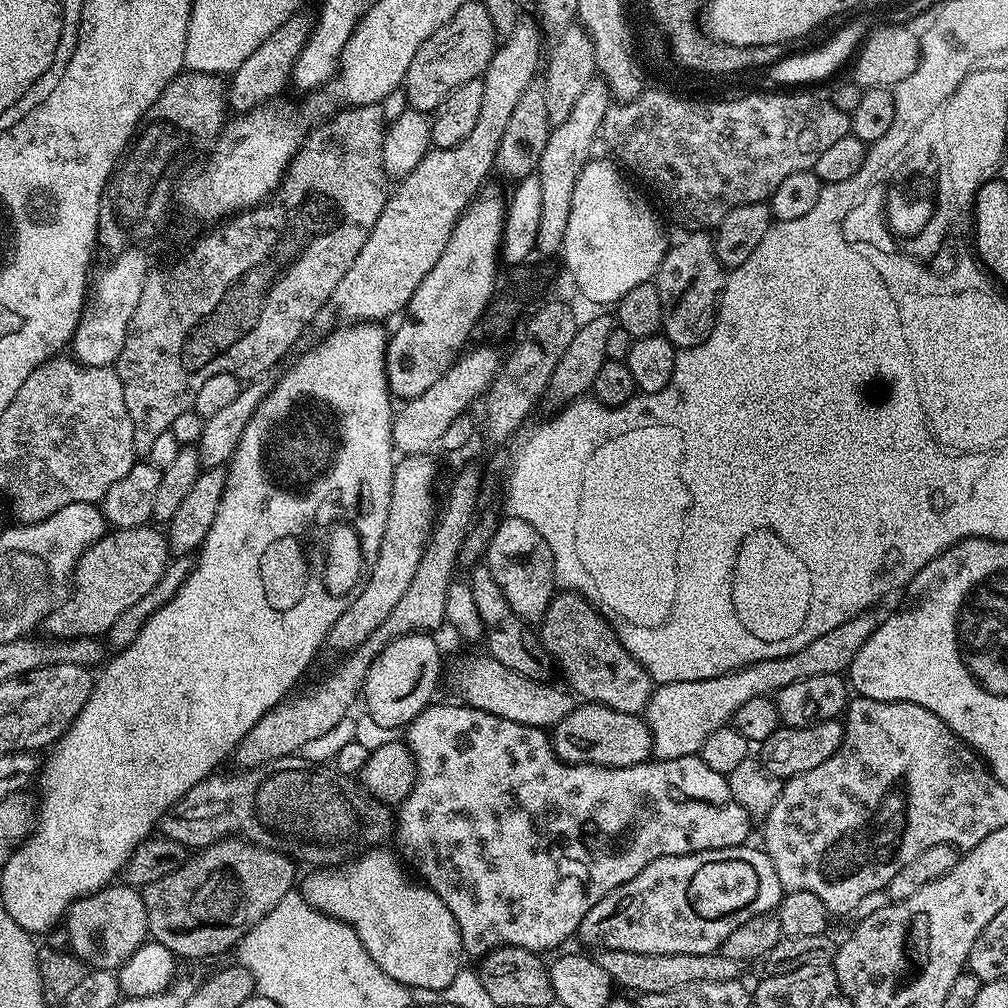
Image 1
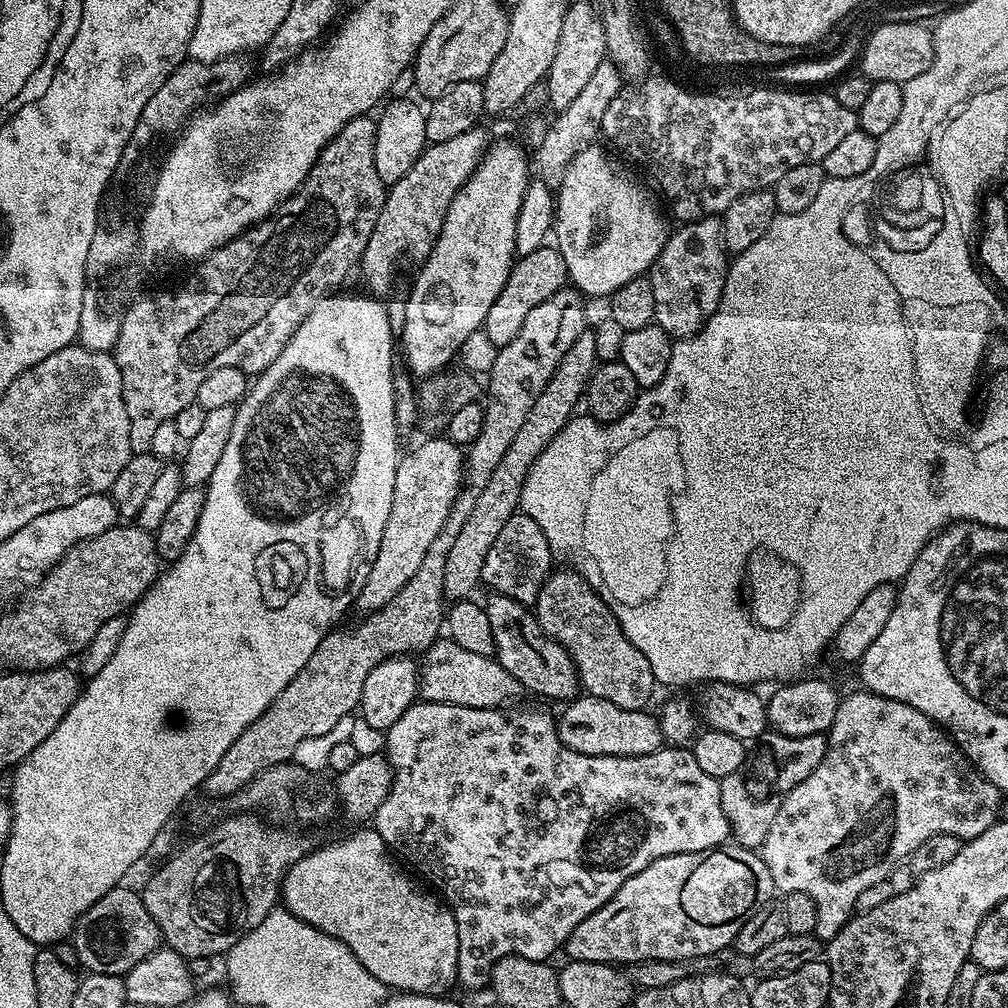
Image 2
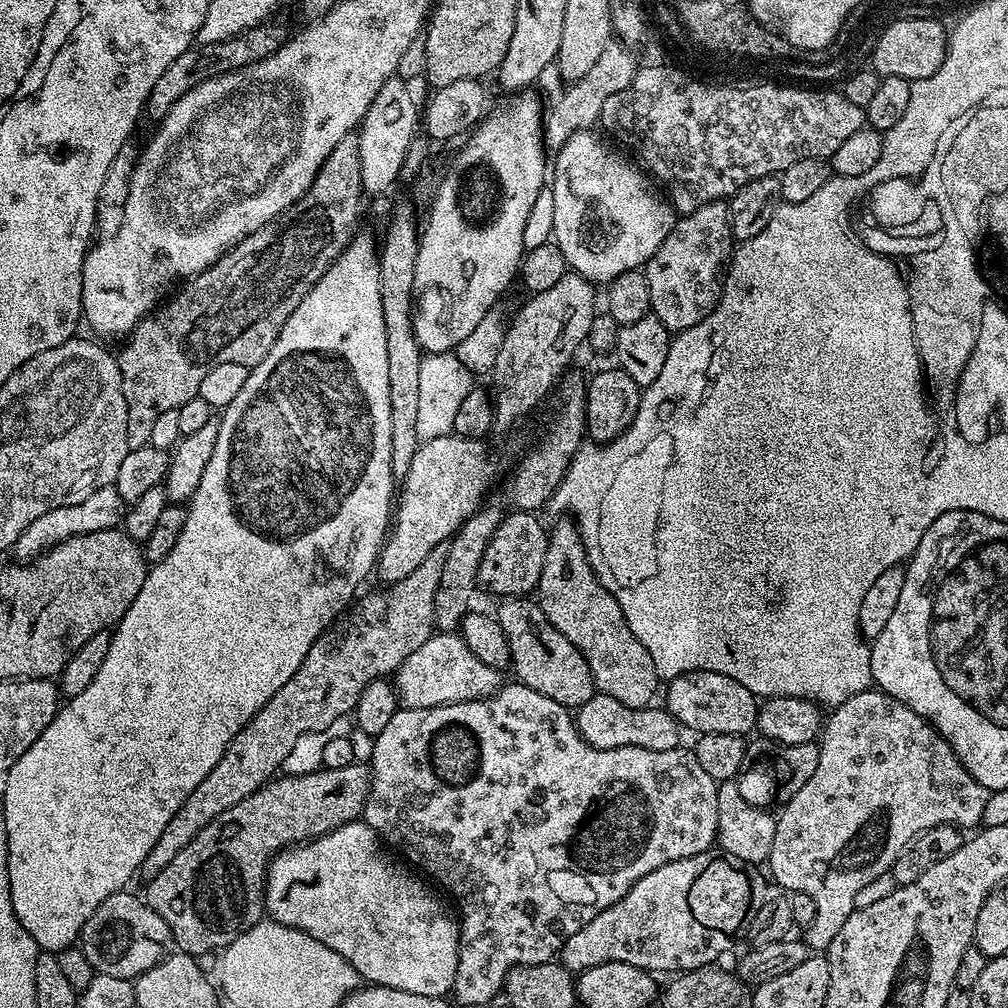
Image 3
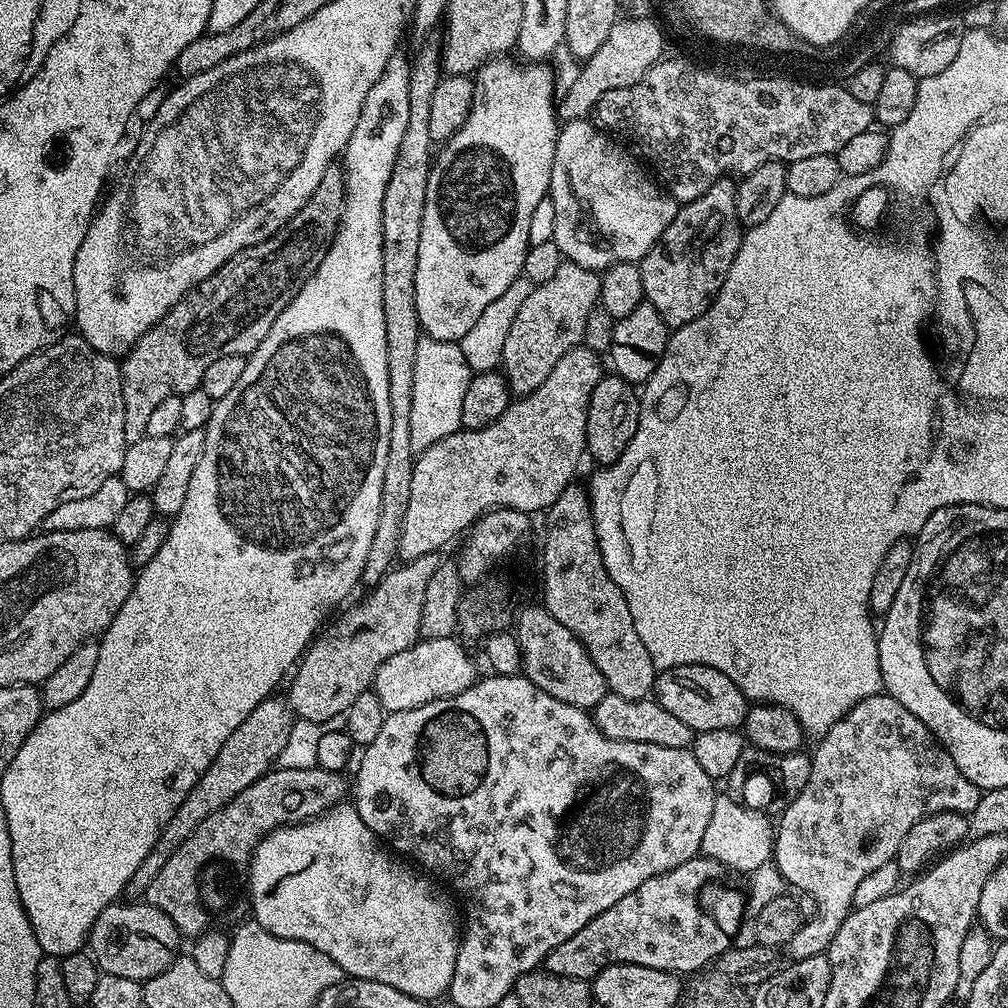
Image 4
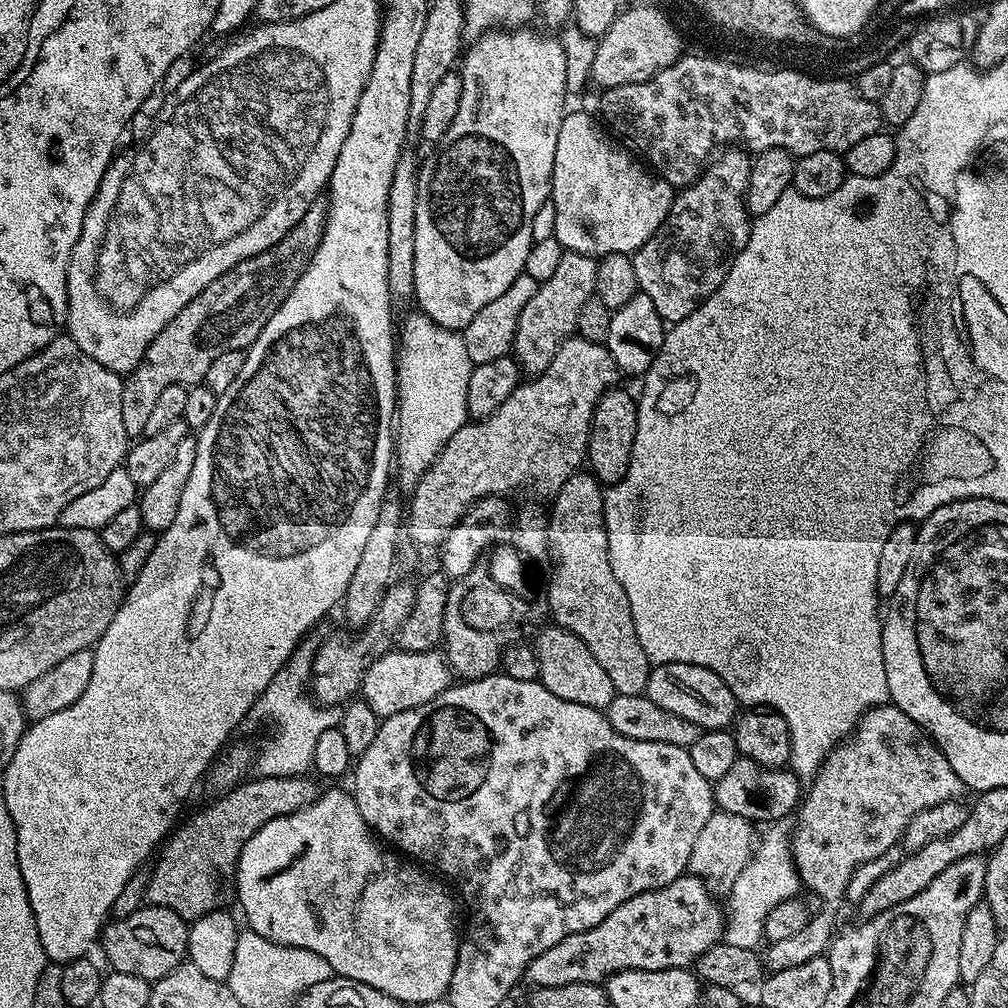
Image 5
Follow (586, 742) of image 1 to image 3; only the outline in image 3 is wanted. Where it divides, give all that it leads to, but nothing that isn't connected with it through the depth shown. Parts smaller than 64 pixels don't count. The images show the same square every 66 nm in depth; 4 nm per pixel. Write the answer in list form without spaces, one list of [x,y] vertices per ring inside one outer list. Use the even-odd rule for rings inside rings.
[[[597,692],[581,708],[575,709],[574,719],[580,737],[590,746],[610,750],[618,746],[642,746],[642,750],[674,750],[681,747],[681,725],[663,707],[631,708],[622,706],[618,698]]]

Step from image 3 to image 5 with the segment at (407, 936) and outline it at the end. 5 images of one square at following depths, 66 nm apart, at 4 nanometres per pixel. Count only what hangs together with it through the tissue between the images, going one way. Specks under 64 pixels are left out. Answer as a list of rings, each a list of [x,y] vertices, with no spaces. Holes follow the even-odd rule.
[[[332,788],[329,792],[321,791],[313,804],[308,804],[294,814],[274,818],[266,824],[268,828],[272,828],[272,840],[268,840],[268,836],[254,834],[254,838],[250,838],[246,846],[242,846],[242,854],[238,858],[236,867],[236,900],[241,910],[244,911],[244,920],[248,923],[245,925],[251,931],[262,934],[262,938],[270,942],[278,942],[282,946],[314,950],[314,954],[322,954],[322,958],[330,962],[335,975],[345,976],[347,980],[353,980],[353,982],[362,982],[366,986],[374,986],[374,990],[382,990],[390,994],[390,998],[398,998],[406,1006],[412,1006],[412,1004],[423,1006],[431,1000],[441,999],[447,993],[450,986],[450,974],[454,974],[454,962],[462,939],[458,928],[456,932],[457,901],[454,896],[454,901],[452,901],[451,894],[435,880],[437,879],[435,875],[427,876],[424,873],[427,871],[423,867],[409,862],[403,855],[393,854],[381,843],[376,833],[362,818],[356,805],[356,798],[351,791],[344,789],[343,792],[340,788]]]

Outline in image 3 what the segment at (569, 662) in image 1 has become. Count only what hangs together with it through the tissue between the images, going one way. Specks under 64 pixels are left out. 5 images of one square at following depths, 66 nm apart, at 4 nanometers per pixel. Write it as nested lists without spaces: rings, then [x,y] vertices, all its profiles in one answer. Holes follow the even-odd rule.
[[[557,520],[560,521],[548,532],[546,562],[542,562],[542,574],[534,593],[542,614],[550,618],[550,626],[554,626],[558,634],[578,646],[582,658],[586,658],[586,666],[590,666],[597,692],[618,698],[622,706],[647,708],[653,703],[656,683],[662,680],[654,670],[654,658],[650,658],[646,646],[634,638],[626,614],[622,614],[622,606],[618,606],[610,590],[602,587],[594,574],[575,520]]]

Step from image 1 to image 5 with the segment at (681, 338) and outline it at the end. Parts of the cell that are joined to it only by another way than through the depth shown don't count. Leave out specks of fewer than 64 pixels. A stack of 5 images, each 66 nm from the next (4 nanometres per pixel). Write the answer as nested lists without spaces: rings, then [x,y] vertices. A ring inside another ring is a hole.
[[[736,146],[721,151],[694,183],[675,193],[672,209],[662,226],[638,251],[631,253],[634,274],[638,274],[639,291],[644,292],[650,302],[654,302],[658,314],[669,325],[677,324],[679,320],[689,316],[705,298],[722,286],[734,258],[746,246],[752,220],[744,205],[744,195],[750,182],[751,169],[752,160],[747,151]]]

